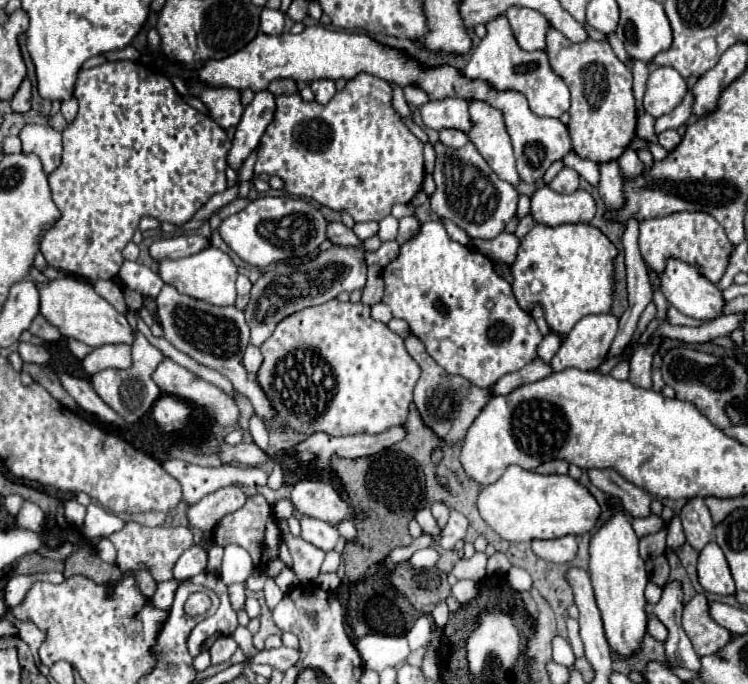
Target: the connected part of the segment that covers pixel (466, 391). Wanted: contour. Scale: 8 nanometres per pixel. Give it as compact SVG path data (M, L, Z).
M407 336L405 338L405 348L407 352L413 356L413 360L421 366L421 378L415 386L415 404L421 412L423 422L445 442L453 444L459 442L465 432L469 430L469 426L473 424L473 420L477 418L477 414L481 412L481 408L489 402L489 388L477 388L473 384L469 384L465 378L461 376L449 376L425 350L423 342L417 336Z

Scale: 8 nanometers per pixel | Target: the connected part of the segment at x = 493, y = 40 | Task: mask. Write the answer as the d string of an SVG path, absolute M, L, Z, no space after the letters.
M505 16L487 24L487 36L481 40L477 50L473 52L469 64L463 70L463 76L469 80L483 80L497 92L515 90L527 96L529 108L537 116L559 118L563 112L569 110L569 88L567 84L551 70L547 54L543 50L525 52L517 46L511 26Z

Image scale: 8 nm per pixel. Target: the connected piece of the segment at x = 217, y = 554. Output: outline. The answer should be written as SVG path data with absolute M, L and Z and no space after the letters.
M213 546L207 554L209 554L207 570L209 570L209 572L213 572L213 574L219 574L219 570L221 570L221 556L223 556L223 548Z

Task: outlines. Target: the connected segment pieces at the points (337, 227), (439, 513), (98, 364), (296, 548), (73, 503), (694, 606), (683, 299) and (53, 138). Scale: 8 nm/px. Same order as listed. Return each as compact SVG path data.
M329 222L329 230L327 230L327 240L331 240L333 244L341 244L341 246L357 246L361 244L361 240L341 222Z
M437 502L437 504L431 506L431 512L433 512L433 516L435 516L439 528L445 528L447 518L449 518L449 506L445 506L443 502Z
M129 344L99 346L81 364L87 374L95 374L105 368L129 368L131 366L131 346Z
M283 532L283 542L287 544L293 558L293 572L297 574L301 584L313 584L319 576L325 552L315 548L313 544L293 536L291 532Z
M75 498L65 502L65 518L69 524L73 526L81 526L83 518L85 518L85 506L81 506Z
M697 594L683 610L683 630L687 632L695 652L699 656L713 654L719 648L723 648L731 634L729 630L721 628L709 618L707 612L707 598L703 594Z
M671 258L659 276L665 298L681 314L695 320L715 320L721 316L725 306L721 290L693 266Z
M27 124L21 132L21 152L23 154L37 154L45 174L51 174L61 164L61 134L51 126Z

